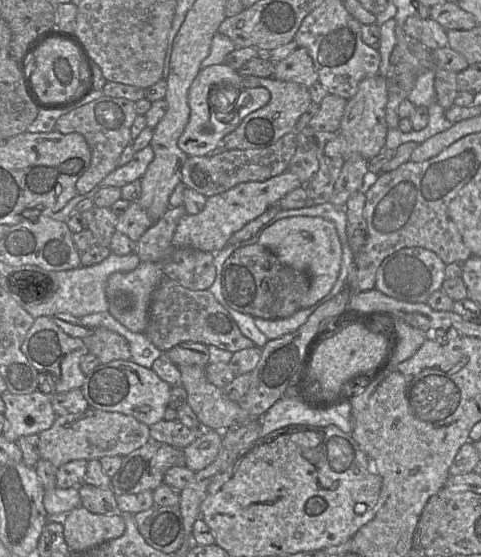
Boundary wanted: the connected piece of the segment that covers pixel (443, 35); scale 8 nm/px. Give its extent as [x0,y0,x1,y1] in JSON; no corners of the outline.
[403,17,449,51]

